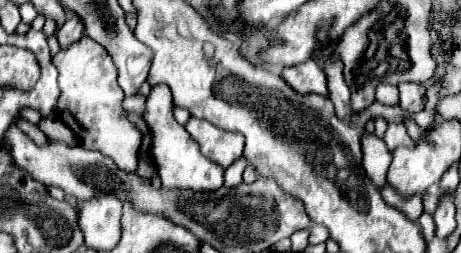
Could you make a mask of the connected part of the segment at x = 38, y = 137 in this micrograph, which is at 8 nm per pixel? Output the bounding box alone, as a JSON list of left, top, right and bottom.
[16,119,48,145]

